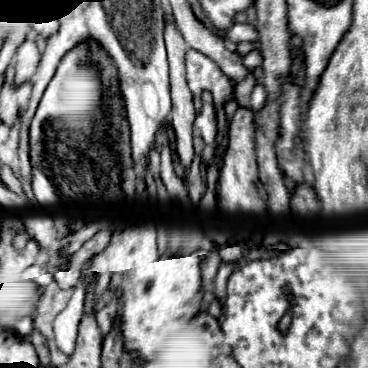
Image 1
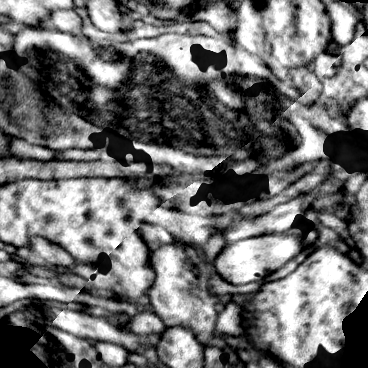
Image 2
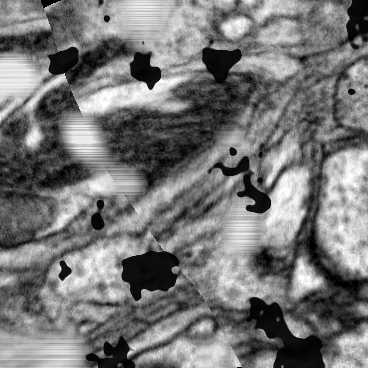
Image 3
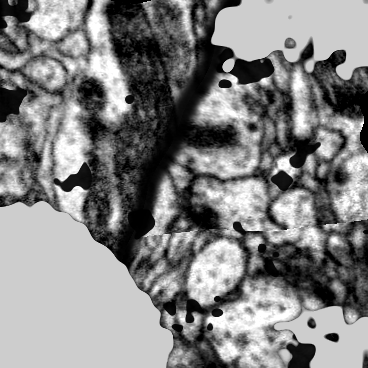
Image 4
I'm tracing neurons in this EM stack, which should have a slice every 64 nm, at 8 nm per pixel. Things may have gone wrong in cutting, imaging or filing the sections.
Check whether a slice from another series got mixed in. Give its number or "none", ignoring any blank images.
none

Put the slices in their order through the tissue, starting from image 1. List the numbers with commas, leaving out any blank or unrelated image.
1, 3, 2, 4

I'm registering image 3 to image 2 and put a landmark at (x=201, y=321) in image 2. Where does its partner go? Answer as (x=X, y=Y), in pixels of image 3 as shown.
(x=279, y=292)

